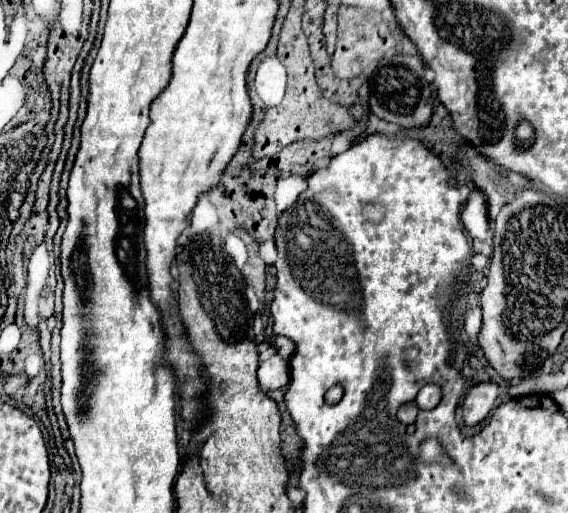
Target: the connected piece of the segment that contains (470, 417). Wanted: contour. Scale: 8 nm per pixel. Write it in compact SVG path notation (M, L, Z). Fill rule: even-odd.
M480 382L470 388L462 402L462 416L466 426L474 426L482 422L494 408L498 398L498 386L494 382Z

